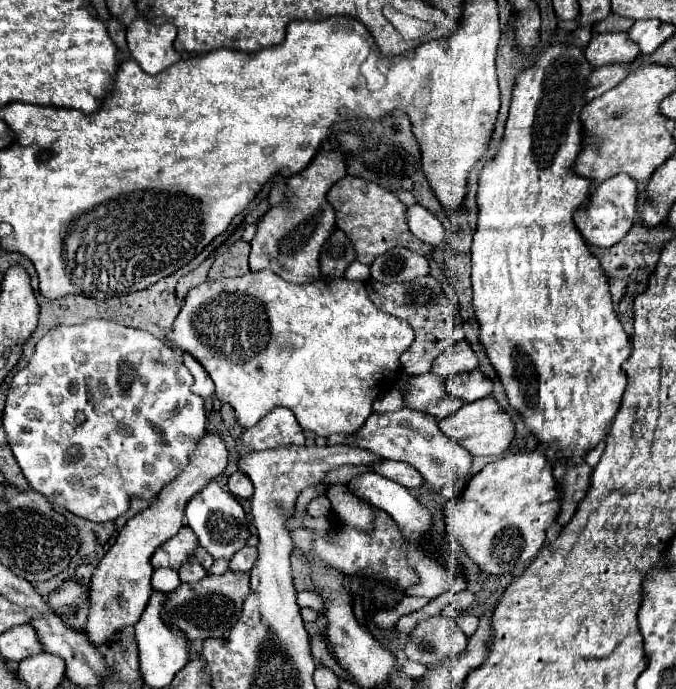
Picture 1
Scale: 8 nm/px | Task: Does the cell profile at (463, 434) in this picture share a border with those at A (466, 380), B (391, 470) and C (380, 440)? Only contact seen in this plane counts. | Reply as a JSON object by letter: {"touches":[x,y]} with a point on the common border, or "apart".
{"A":{"touches":[477,400]},"B":"apart","C":{"touches":[453,440]}}

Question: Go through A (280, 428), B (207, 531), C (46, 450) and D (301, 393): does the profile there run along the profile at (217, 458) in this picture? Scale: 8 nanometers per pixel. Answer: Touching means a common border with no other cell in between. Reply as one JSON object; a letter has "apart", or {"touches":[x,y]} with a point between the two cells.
{"A":"apart","B":{"touches":[192,497]},"C":{"touches":[182,469]},"D":"apart"}

